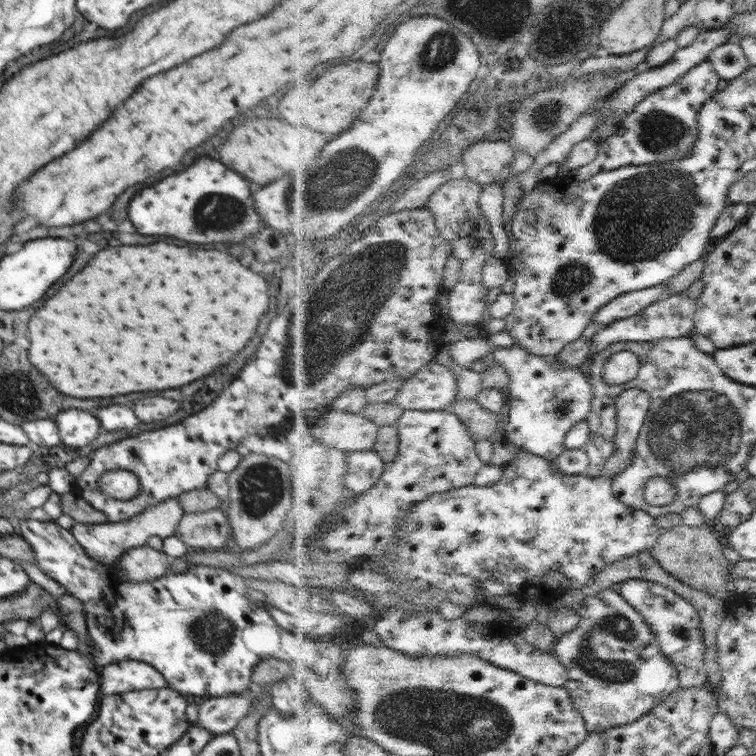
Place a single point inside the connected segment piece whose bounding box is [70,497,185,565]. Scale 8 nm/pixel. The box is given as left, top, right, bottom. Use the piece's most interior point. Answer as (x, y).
(107, 542)

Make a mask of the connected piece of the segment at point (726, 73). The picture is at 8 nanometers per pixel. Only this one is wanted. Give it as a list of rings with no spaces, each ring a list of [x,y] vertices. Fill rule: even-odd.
[[[730,42],[720,46],[713,52],[710,60],[717,67],[718,74],[729,81],[738,78],[742,72],[750,67],[750,62],[742,52],[739,42]]]

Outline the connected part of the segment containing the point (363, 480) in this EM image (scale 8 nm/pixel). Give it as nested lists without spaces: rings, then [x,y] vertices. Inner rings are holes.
[[[376,448],[367,451],[351,451],[348,454],[350,469],[346,473],[346,484],[351,492],[364,494],[382,479],[388,464]]]

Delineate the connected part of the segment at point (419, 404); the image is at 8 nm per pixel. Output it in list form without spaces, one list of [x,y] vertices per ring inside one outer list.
[[[437,360],[406,380],[396,401],[405,409],[449,410],[460,392],[456,374]]]

